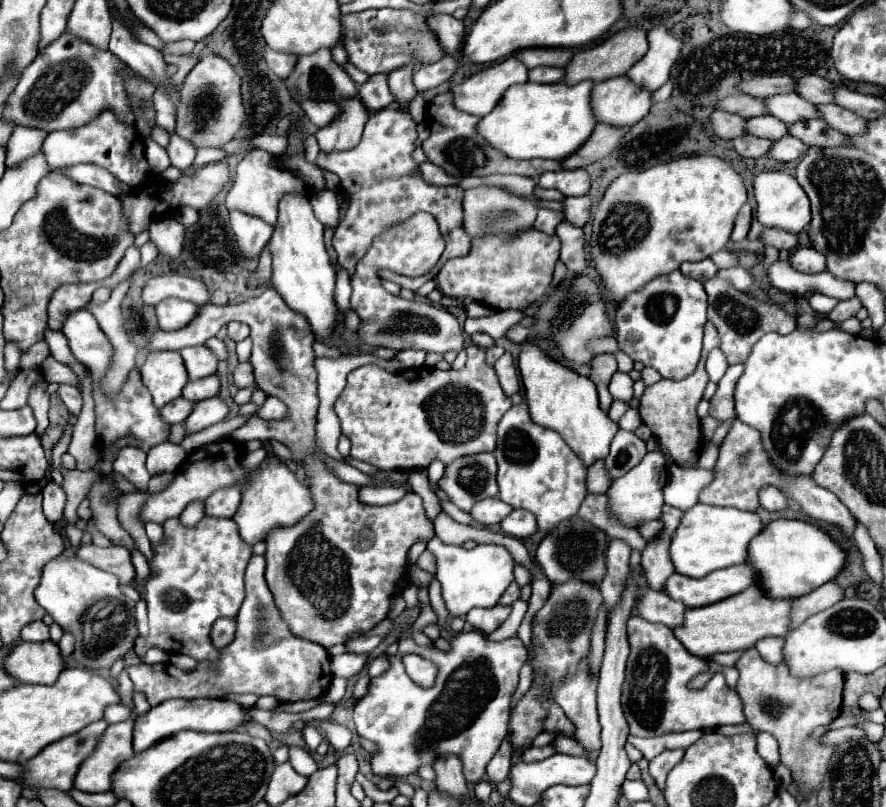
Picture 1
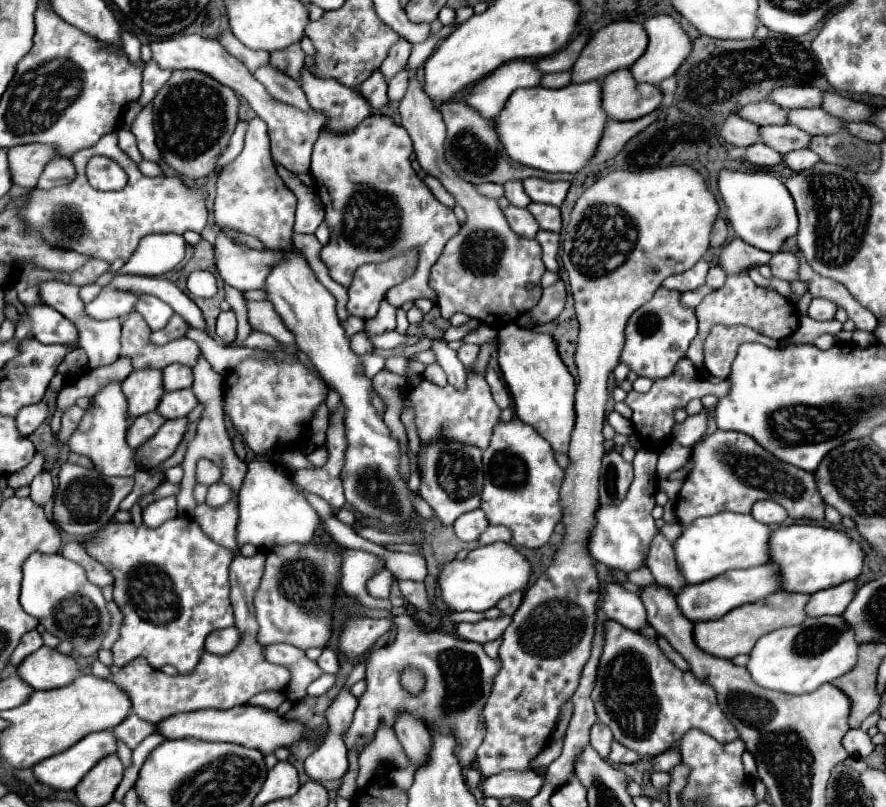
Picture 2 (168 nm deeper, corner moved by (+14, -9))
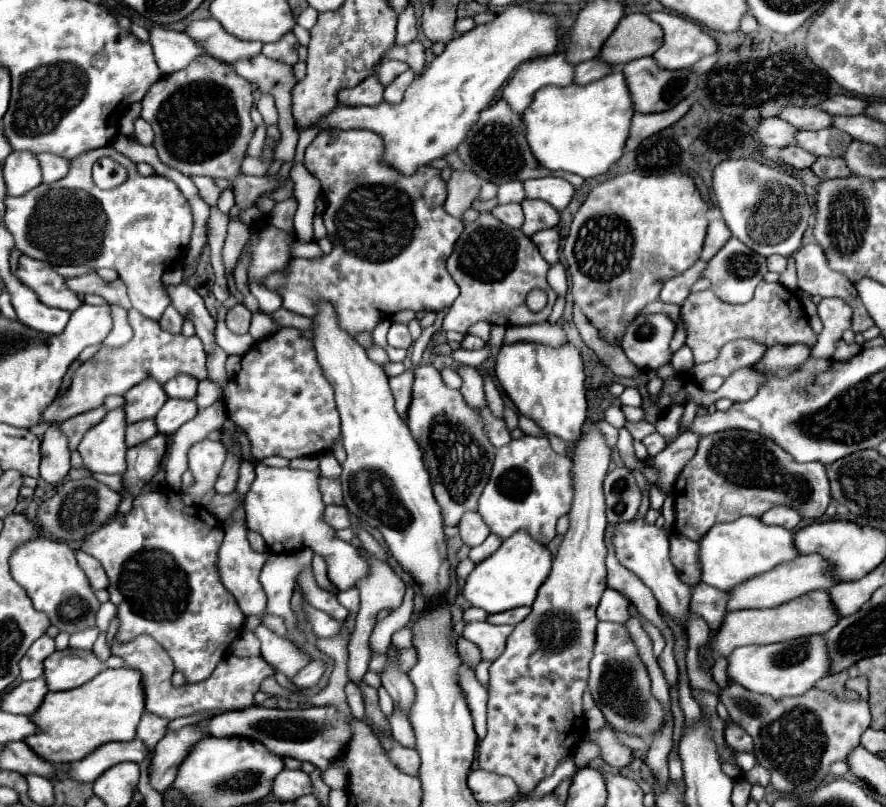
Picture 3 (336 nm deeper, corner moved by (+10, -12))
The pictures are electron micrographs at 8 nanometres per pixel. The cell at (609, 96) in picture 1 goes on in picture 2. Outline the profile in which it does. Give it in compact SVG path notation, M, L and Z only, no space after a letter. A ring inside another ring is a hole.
M628 69L610 73L602 79L602 105L608 119L634 121L658 109L662 93L656 85L636 83Z

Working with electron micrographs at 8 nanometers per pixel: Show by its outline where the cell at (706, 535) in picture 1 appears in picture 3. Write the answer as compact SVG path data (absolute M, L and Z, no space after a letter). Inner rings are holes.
M742 516L734 522L716 524L710 532L700 540L700 562L702 562L702 582L718 588L732 590L738 584L772 570L782 562L790 562L798 558L798 550L794 546L794 532L782 526L768 526L762 520L752 516Z

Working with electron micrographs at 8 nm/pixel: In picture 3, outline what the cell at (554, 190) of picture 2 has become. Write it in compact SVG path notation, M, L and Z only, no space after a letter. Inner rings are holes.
M564 178L528 180L528 182L524 182L524 190L526 190L526 198L544 200L544 202L552 204L558 212L562 212L574 196L572 184L568 184Z

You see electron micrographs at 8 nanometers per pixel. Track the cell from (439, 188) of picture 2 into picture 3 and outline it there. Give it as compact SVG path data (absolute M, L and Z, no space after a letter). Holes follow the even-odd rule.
M470 170L452 172L452 178L448 182L446 212L450 212L454 218L462 220L464 212L478 198L480 186L482 186L482 180L474 172L470 172Z

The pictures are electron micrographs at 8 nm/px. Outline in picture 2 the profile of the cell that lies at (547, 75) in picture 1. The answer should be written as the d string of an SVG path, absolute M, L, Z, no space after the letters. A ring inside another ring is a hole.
M566 71L566 73L550 73L550 75L544 75L540 79L540 85L548 87L548 89L560 89L560 87L566 87L568 83L570 83L570 71Z

